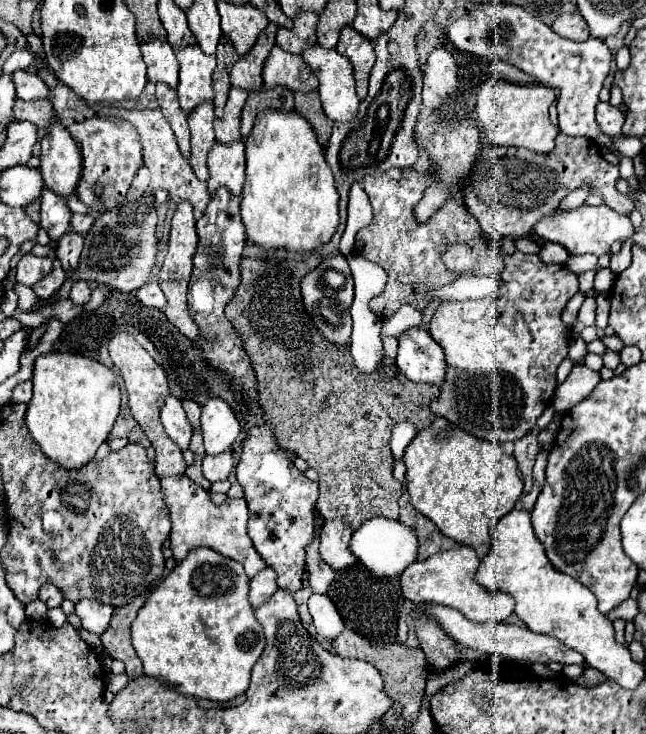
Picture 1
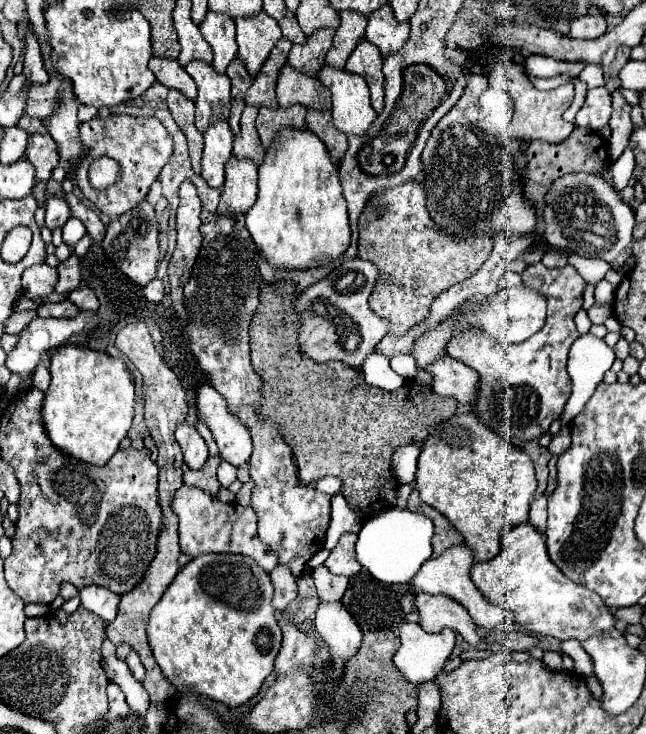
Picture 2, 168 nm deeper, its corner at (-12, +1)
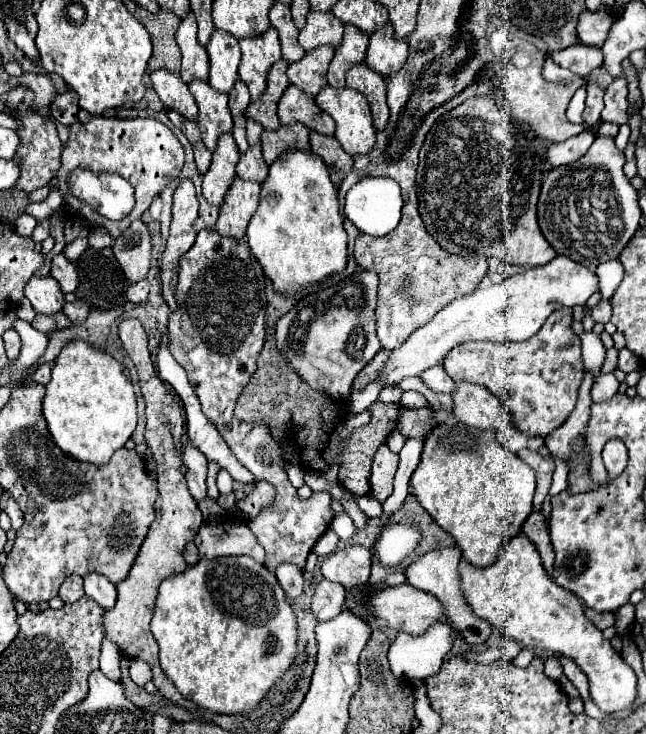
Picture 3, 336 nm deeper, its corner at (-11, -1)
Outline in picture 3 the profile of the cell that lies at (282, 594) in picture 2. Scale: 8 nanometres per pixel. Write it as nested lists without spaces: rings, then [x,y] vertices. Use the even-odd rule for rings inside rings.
[[[279,565],[275,569],[275,577],[283,587],[287,599],[297,599],[303,593],[303,571],[295,565]]]

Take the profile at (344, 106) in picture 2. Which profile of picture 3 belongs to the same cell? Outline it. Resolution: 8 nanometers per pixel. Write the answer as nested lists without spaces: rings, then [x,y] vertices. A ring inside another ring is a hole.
[[[325,85],[325,87],[319,91],[319,95],[315,97],[315,101],[317,101],[317,105],[319,105],[321,109],[325,109],[325,111],[333,117],[333,121],[335,121],[335,125],[337,125],[335,137],[337,137],[337,141],[341,143],[341,147],[343,147],[349,155],[361,155],[361,153],[369,153],[369,151],[373,149],[373,145],[375,145],[373,129],[375,129],[375,127],[373,127],[373,121],[371,121],[371,111],[369,111],[367,97],[365,97],[363,93],[351,91],[351,87],[339,89],[339,87]]]

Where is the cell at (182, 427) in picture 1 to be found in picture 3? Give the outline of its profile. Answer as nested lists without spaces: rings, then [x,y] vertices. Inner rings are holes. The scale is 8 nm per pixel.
[[[185,443],[181,447],[181,457],[183,457],[183,465],[187,467],[185,479],[189,485],[189,491],[193,495],[195,501],[203,499],[207,495],[207,487],[205,487],[205,477],[207,477],[207,459],[205,455],[191,443]]]

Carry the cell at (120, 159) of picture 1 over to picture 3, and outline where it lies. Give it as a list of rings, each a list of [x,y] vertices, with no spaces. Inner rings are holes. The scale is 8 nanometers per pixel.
[[[91,117],[87,123],[81,125],[77,137],[69,137],[65,149],[62,151],[61,167],[57,172],[57,187],[61,189],[65,197],[65,209],[71,215],[79,215],[87,219],[91,225],[103,227],[111,237],[117,237],[121,231],[125,231],[131,221],[141,219],[143,211],[149,209],[151,201],[155,195],[163,191],[163,187],[179,175],[181,167],[185,161],[183,145],[175,137],[175,133],[163,125],[157,119],[105,119],[105,117]],[[82,168],[89,171],[111,171],[121,175],[123,179],[129,179],[129,183],[135,187],[135,207],[133,211],[121,219],[121,221],[111,221],[103,219],[97,211],[91,211],[85,203],[79,203],[75,195],[71,195],[68,188],[67,179],[76,169]]]

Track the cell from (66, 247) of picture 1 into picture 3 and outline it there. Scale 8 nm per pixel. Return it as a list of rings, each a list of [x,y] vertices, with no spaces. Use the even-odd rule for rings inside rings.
[[[79,237],[79,239],[71,241],[69,245],[65,245],[63,255],[65,255],[69,261],[77,261],[79,255],[81,255],[85,249],[87,249],[87,239],[85,239],[85,237]]]

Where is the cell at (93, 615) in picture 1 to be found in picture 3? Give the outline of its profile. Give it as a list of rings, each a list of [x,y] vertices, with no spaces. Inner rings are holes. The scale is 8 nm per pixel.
[[[91,573],[85,577],[85,595],[89,599],[95,599],[95,603],[99,603],[105,611],[109,607],[115,605],[117,599],[117,589],[111,581],[103,579],[103,575],[99,573]]]

